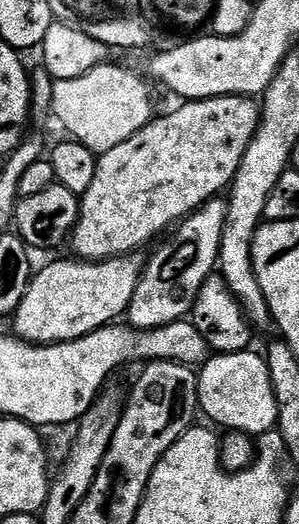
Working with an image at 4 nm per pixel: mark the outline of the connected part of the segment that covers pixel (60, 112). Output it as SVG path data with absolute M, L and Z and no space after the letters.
M103 62L81 77L55 81L52 85L51 115L60 119L71 139L97 154L114 150L118 142L126 142L126 138L154 119L147 86L134 73L109 63Z

